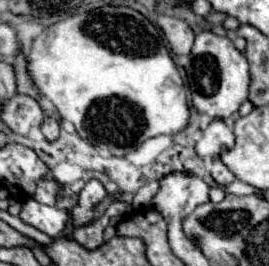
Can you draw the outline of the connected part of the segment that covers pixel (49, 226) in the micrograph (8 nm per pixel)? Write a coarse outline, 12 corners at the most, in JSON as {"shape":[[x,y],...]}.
{"shape":[[34,199],[20,219],[50,237],[62,235],[68,213]]}

